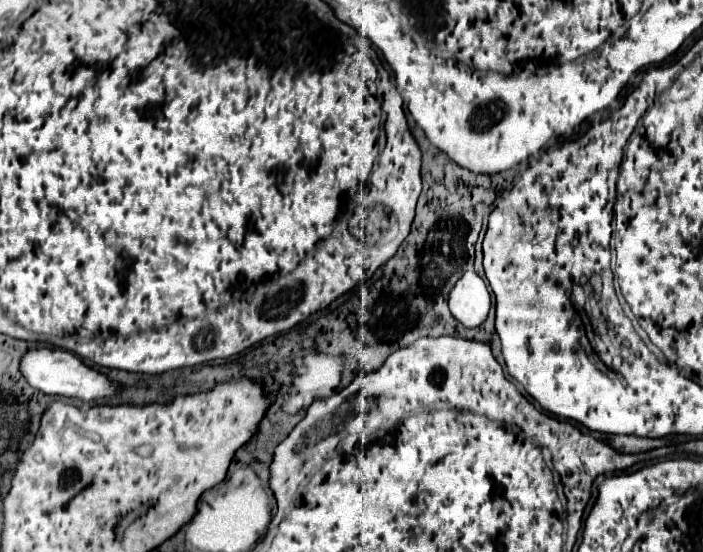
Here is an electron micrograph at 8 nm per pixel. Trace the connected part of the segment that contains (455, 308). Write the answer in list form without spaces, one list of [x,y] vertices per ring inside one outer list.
[[[466,272],[450,290],[452,316],[466,328],[478,328],[490,310],[490,292],[476,272]]]

